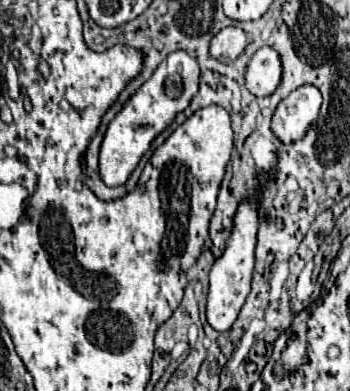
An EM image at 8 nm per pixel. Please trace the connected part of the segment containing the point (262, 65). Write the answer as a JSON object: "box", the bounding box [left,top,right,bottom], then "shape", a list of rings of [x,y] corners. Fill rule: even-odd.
{"box":[245,46,281,96],"shape":[[[263,46],[251,58],[245,72],[245,86],[255,96],[271,96],[281,84],[281,58],[271,46]]]}

